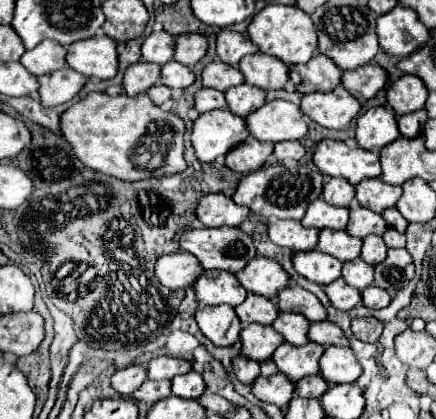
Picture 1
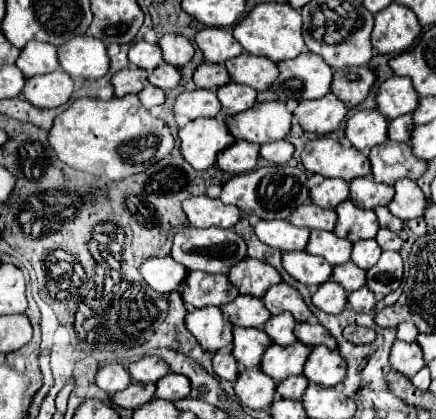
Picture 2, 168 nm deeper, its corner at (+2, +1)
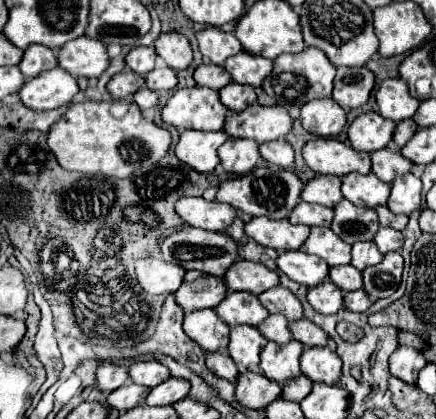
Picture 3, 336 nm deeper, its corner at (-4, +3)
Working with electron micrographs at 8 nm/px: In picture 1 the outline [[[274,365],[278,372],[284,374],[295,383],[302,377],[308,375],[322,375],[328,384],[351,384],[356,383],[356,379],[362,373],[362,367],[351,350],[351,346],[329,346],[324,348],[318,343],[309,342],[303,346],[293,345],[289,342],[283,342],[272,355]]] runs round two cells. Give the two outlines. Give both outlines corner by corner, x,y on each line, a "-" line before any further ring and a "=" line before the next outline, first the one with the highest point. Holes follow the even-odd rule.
283,342
272,355
278,372
284,374
295,383
302,377
320,374
320,355
324,347
318,343
309,342
303,346
=
329,346
320,355
320,375
328,384
351,384
362,373
362,367
351,346

